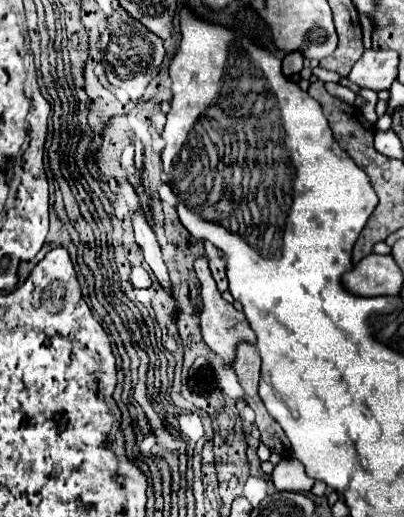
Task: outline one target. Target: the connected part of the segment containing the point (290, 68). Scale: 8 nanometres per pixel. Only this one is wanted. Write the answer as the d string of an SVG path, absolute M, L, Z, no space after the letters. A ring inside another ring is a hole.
M300 51L288 53L288 55L284 57L284 61L282 61L282 71L284 71L284 75L288 75L288 77L300 73L302 67L304 67L304 55L302 55Z

